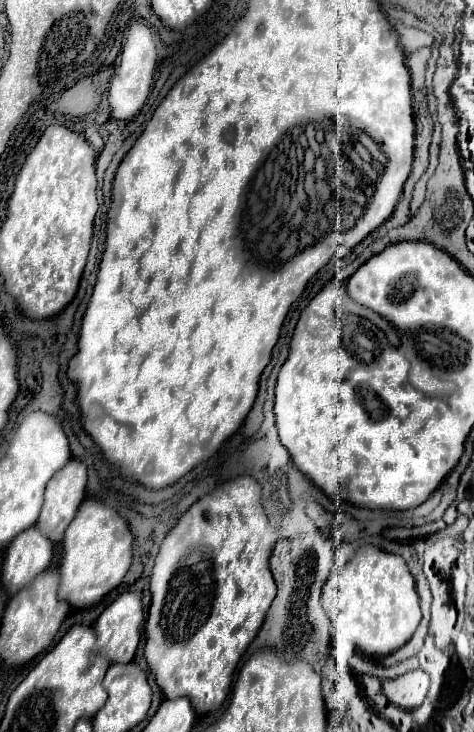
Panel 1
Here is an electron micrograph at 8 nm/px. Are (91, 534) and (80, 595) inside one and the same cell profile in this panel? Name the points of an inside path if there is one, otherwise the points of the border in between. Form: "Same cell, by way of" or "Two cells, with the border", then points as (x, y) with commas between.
Same cell, by way of (78, 549), (78, 582)

